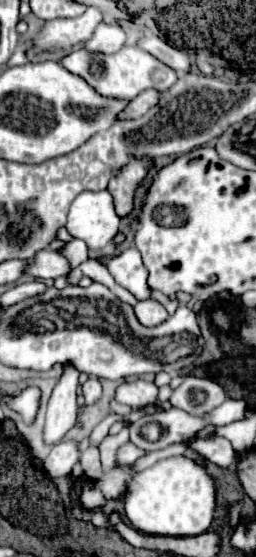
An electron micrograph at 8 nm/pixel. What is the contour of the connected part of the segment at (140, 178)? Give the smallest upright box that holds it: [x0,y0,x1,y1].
[108,158,154,218]

